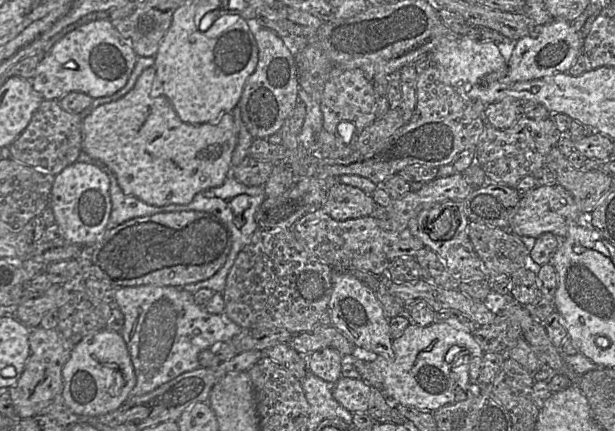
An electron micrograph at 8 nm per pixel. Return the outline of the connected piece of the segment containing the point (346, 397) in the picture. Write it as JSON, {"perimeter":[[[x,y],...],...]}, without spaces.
{"perimeter":[[[341,377],[333,387],[334,399],[351,413],[367,412],[371,387],[360,378]]]}

